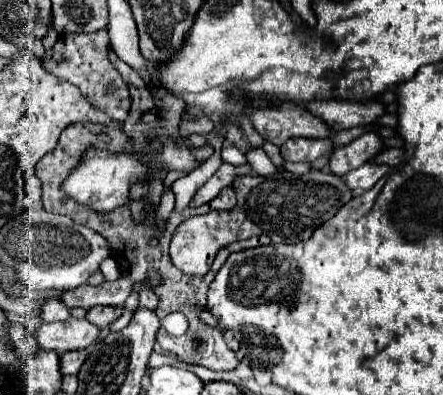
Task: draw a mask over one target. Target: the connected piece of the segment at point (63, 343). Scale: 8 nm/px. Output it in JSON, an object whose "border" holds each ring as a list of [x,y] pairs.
{"border":[[[69,317],[63,323],[41,323],[37,329],[37,343],[43,349],[53,349],[59,353],[73,349],[87,349],[99,339],[99,327],[87,319]]]}

